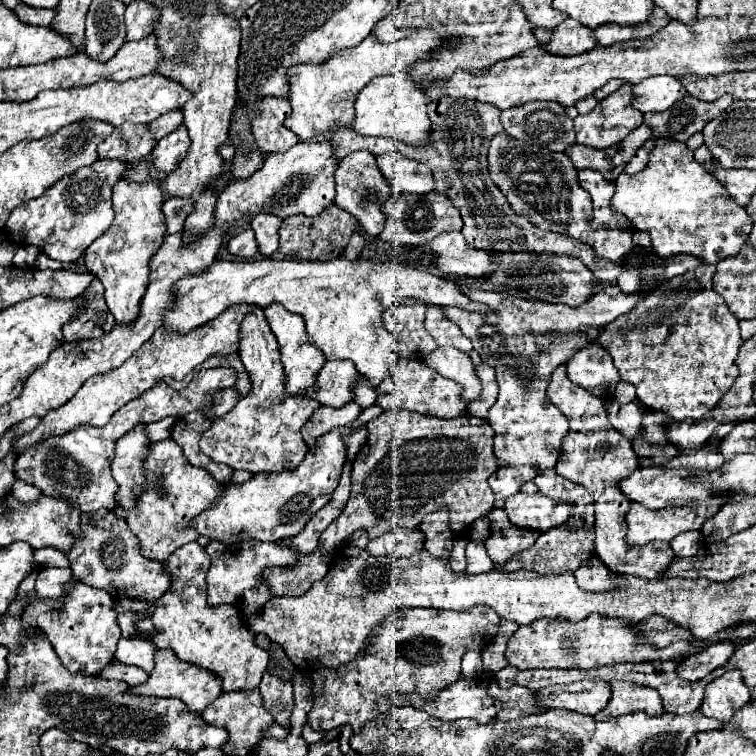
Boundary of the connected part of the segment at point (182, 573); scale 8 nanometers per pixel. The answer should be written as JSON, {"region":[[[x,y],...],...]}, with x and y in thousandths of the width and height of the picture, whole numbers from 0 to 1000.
{"region":[[[251,717],[233,728],[217,746],[217,757],[225,762],[222,783],[206,796],[201,823],[206,841],[201,849],[209,857],[225,857],[238,873],[270,884],[294,897],[294,915],[333,913],[344,905],[354,881],[357,865],[336,852],[336,839],[320,825],[310,802],[278,802],[272,796],[272,757],[278,751],[278,735],[272,728]]]}

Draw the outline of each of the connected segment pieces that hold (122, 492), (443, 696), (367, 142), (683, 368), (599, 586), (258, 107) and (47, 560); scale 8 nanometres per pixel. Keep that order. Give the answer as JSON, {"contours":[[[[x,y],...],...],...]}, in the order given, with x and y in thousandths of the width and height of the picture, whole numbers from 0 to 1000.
{"contours":[[[[180,561],[169,574],[153,585],[153,603],[148,608],[148,630],[156,640],[153,672],[148,675],[153,685],[167,688],[169,677],[177,672],[183,656],[190,648],[190,608],[196,603],[198,579],[193,574],[193,561]]],[[[608,894],[603,902],[582,913],[574,923],[558,923],[550,918],[534,918],[537,929],[550,937],[566,942],[571,950],[598,955],[608,950],[627,950],[632,955],[651,955],[659,942],[659,929],[651,929],[643,918],[643,899],[624,899]]],[[[455,169],[455,172],[439,172],[439,193],[442,193],[442,204],[444,209],[455,209],[471,198],[489,198],[492,204],[500,206],[500,185],[497,183],[487,183],[479,177],[471,177],[466,169]]],[[[926,352],[921,357],[910,357],[902,365],[886,368],[873,376],[836,415],[825,421],[815,421],[799,434],[791,455],[802,458],[812,474],[812,484],[817,487],[823,503],[836,505],[841,511],[844,529],[865,542],[886,548],[894,558],[907,553],[926,556],[934,550],[947,532],[966,516],[976,497],[976,484],[971,481],[974,468],[979,463],[979,434],[976,421],[963,410],[963,402],[952,389],[947,389],[942,378],[947,352]]],[[[791,738],[772,743],[772,749],[767,749],[767,754],[762,754],[759,759],[762,770],[767,770],[772,780],[799,780],[799,775],[804,775],[804,765],[810,765],[810,757]]],[[[349,130],[347,135],[331,138],[331,143],[336,143],[333,175],[347,201],[378,201],[381,196],[397,188],[397,183],[386,172],[378,172],[376,167],[376,159],[386,148],[381,132]]],[[[69,725],[48,728],[45,738],[48,738],[50,746],[61,746],[61,749],[77,749],[77,751],[87,751],[90,749],[90,738],[79,728],[69,728]]]]}

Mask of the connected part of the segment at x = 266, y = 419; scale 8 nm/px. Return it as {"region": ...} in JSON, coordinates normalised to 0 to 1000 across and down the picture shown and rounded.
{"region":[[[347,407],[325,415],[320,426],[317,476],[331,497],[333,519],[304,545],[280,558],[278,569],[272,569],[265,582],[267,598],[283,611],[302,614],[310,622],[328,622],[331,627],[392,619],[405,598],[397,566],[407,558],[413,545],[423,540],[423,534],[407,524],[378,521],[378,497],[370,479],[368,452],[347,415]]]}

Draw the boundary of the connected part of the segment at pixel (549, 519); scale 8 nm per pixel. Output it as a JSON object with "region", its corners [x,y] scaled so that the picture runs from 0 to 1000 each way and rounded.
{"region":[[[714,651],[680,653],[677,659],[669,659],[667,675],[677,693],[688,698],[714,701],[714,704],[741,696],[757,683],[754,667],[733,667],[733,661],[722,659]]]}

